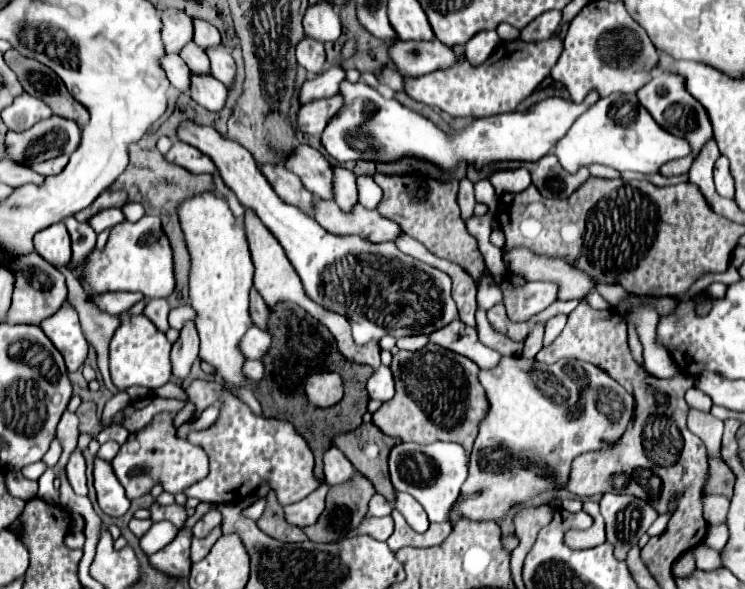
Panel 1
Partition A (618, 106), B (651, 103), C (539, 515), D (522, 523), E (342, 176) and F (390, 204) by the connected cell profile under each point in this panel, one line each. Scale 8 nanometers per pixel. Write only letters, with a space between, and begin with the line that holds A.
A
B
C D
E
F

